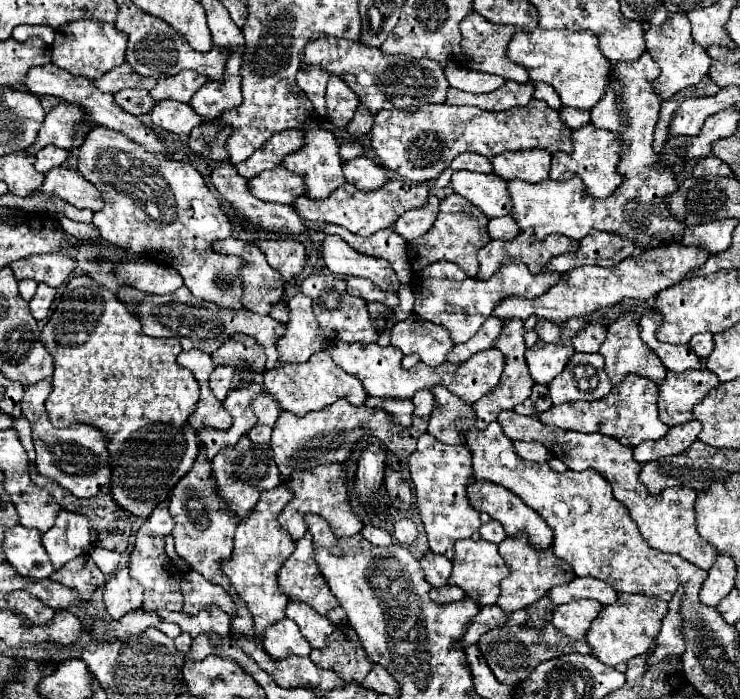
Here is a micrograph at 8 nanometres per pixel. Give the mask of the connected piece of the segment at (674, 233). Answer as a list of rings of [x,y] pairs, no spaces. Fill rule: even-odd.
[[[647,52],[635,62],[617,62],[615,74],[607,84],[605,96],[591,108],[591,124],[595,124],[597,128],[617,132],[619,138],[623,140],[623,152],[621,152],[621,160],[619,160],[617,168],[625,180],[619,186],[619,190],[615,190],[611,196],[599,200],[599,198],[591,198],[585,194],[585,186],[577,176],[571,180],[565,180],[565,182],[555,182],[555,180],[547,178],[539,184],[525,184],[523,180],[511,180],[509,182],[509,194],[513,198],[511,216],[515,218],[515,222],[519,224],[521,230],[533,228],[537,240],[545,240],[549,234],[563,234],[563,236],[581,240],[589,234],[589,230],[603,230],[603,232],[611,232],[615,236],[623,236],[623,240],[631,240],[637,248],[643,248],[643,250],[651,248],[653,238],[663,244],[681,242],[685,224],[675,220],[667,212],[667,206],[665,206],[665,198],[671,196],[671,192],[675,192],[675,188],[679,188],[679,186],[675,182],[673,172],[661,172],[659,154],[653,152],[653,130],[659,120],[659,104],[661,104],[659,96],[653,90],[653,80],[657,76],[659,76],[659,66],[651,60],[651,56]]]

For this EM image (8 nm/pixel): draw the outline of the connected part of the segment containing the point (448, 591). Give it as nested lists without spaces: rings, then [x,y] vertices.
[[[455,586],[433,588],[433,590],[429,592],[429,598],[431,598],[435,604],[451,604],[451,602],[457,602],[459,596],[463,596],[463,590],[461,590],[461,588],[455,588]]]

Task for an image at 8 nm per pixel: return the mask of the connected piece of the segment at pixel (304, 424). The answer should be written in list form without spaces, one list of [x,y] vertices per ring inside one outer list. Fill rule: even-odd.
[[[419,390],[413,396],[413,404],[415,404],[415,412],[413,412],[411,428],[393,424],[389,420],[387,412],[383,412],[383,410],[373,410],[367,406],[351,406],[351,404],[347,404],[347,400],[337,400],[329,408],[309,412],[303,418],[297,418],[291,412],[281,412],[281,416],[273,428],[273,438],[271,438],[271,450],[273,450],[273,458],[277,462],[279,474],[283,478],[291,478],[293,472],[311,470],[311,468],[327,464],[327,462],[345,462],[351,458],[351,452],[357,448],[357,444],[363,438],[377,438],[395,456],[409,458],[417,448],[419,436],[423,436],[427,432],[429,416],[437,408],[437,400],[429,390]]]

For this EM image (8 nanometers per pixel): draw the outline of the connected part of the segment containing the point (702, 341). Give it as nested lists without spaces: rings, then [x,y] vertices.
[[[699,334],[689,344],[701,360],[707,360],[707,356],[713,352],[713,334]]]

